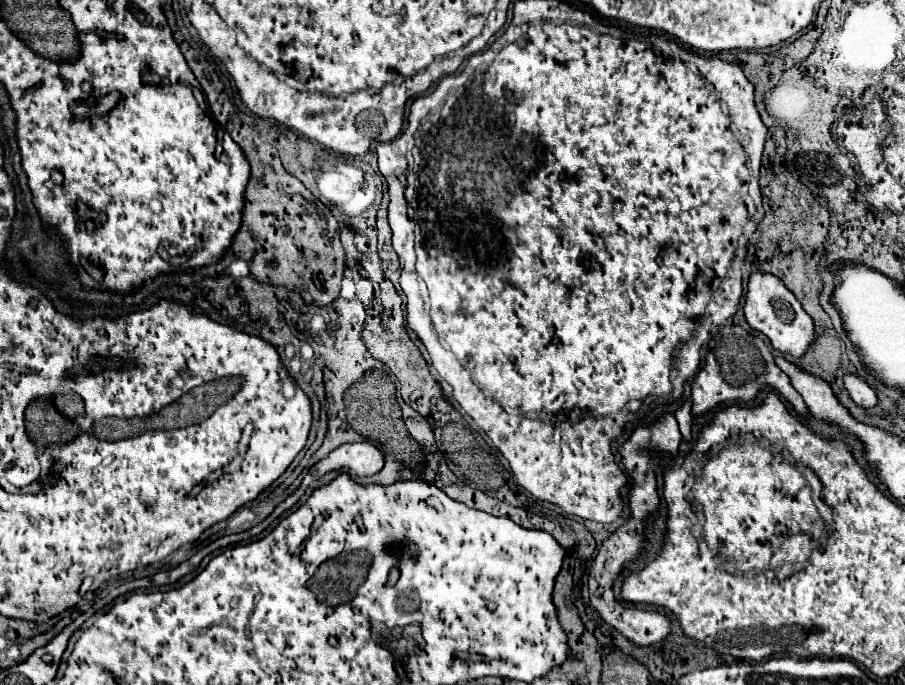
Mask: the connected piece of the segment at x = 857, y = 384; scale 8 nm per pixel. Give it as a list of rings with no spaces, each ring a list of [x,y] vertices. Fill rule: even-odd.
[[[846,374],[844,376],[844,386],[846,390],[850,392],[850,398],[862,406],[862,408],[872,408],[878,404],[878,396],[876,392],[860,378],[860,376],[854,376],[854,374]]]

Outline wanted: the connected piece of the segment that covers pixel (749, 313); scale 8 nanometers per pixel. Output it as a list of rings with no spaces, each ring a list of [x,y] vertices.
[[[752,272],[748,278],[748,292],[744,298],[744,316],[752,330],[762,332],[768,336],[770,344],[792,356],[802,356],[808,348],[808,344],[814,340],[814,322],[804,312],[802,304],[796,300],[796,296],[786,290],[782,280],[768,272]]]

